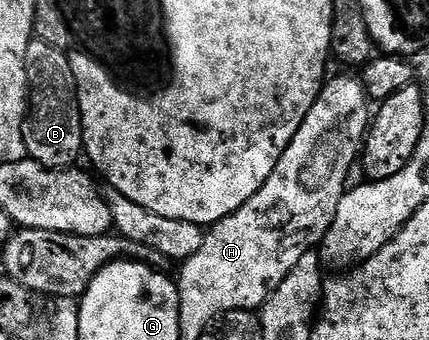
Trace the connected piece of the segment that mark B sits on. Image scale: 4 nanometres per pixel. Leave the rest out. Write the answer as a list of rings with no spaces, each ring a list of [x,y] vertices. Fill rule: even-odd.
[[[34,40],[27,48],[25,71],[29,81],[29,105],[23,124],[26,155],[47,170],[76,167],[85,141],[75,72],[71,72],[69,54],[59,48],[51,48],[51,44],[46,42]]]

